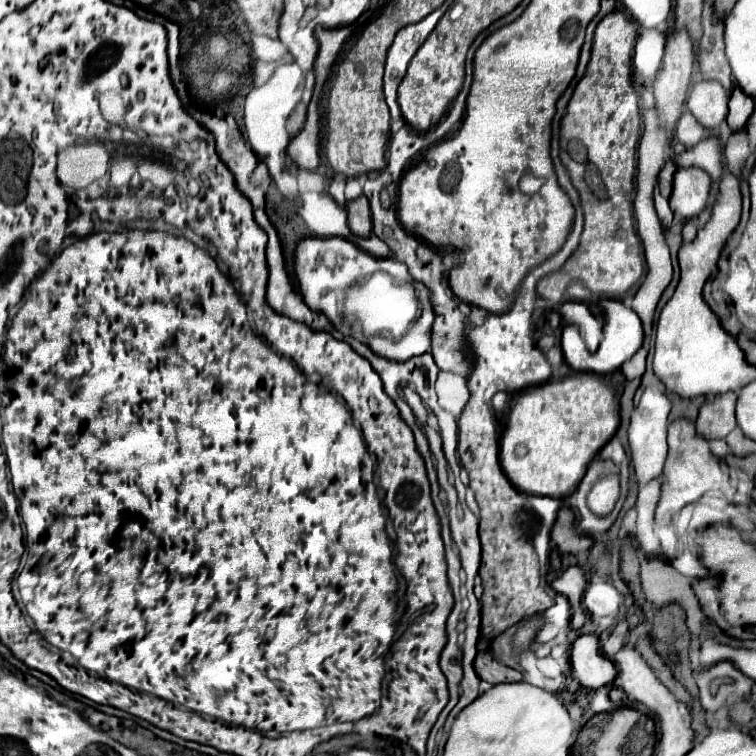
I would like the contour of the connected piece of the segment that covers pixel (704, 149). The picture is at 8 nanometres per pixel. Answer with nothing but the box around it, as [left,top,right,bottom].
[671,138,723,184]

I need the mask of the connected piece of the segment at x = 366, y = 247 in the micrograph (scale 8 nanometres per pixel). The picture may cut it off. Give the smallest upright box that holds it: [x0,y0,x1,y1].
[353,234,390,258]

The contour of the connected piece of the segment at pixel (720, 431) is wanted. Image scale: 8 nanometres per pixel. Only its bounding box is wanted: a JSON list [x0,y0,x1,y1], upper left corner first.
[697,392,737,440]

